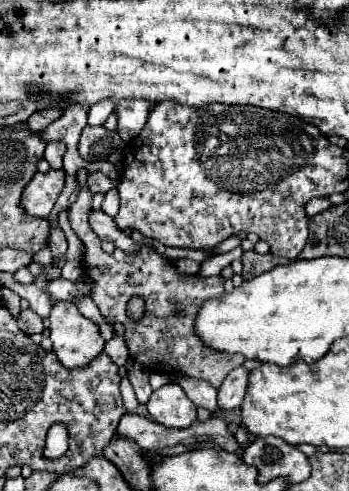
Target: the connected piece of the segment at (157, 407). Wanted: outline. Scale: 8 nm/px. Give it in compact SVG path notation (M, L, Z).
M168 383L156 389L146 409L156 423L172 429L186 429L196 421L196 405L176 383Z

